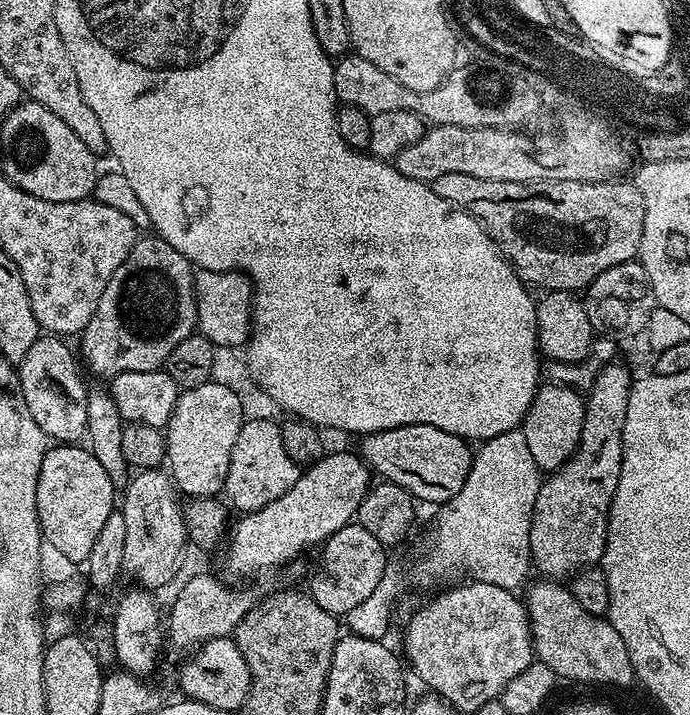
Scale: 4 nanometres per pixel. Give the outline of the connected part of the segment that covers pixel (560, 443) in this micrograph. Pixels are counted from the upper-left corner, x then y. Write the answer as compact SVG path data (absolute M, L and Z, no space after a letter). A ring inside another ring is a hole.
M544 382L537 388L528 413L524 415L522 431L526 446L541 473L557 472L576 453L576 447L582 438L585 403L585 397L581 393L579 396L574 389L567 388L564 384Z

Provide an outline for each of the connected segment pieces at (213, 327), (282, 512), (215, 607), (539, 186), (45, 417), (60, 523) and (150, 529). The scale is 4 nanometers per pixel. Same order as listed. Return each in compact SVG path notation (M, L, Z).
M199 269L192 277L196 295L196 326L216 348L238 348L248 342L252 326L252 281L239 270L215 272Z
M348 452L325 454L301 471L298 482L274 502L257 512L241 515L228 540L228 568L240 576L280 568L311 544L323 545L337 530L353 523L356 511L370 487L370 469L359 455Z
M200 572L180 584L180 593L166 616L166 640L176 648L197 647L198 642L216 640L220 636L231 637L240 617L242 607L208 572Z
M442 174L442 178L434 178L430 181L430 186L434 190L434 194L438 194L438 198L450 202L454 207L461 208L464 212L469 212L475 220L479 220L485 232L488 233L488 237L496 244L496 249L515 268L516 275L524 281L525 285L533 286L532 284L537 284L540 290L575 293L577 291L576 288L579 288L579 290L586 289L604 270L608 270L612 266L618 266L619 263L626 263L637 259L640 243L642 242L642 234L644 233L644 199L642 198L642 194L637 190L635 183L612 183L616 182L538 180L523 184L522 182L490 182L489 180L479 180L470 174Z
M50 334L37 337L19 361L18 383L31 417L44 434L53 441L74 444L81 441L87 433L88 388L84 386L74 356L65 344L67 343L63 339Z
M52 446L44 453L38 474L36 513L47 547L49 544L58 555L68 560L87 561L94 538L98 538L117 500L118 492L111 478L87 447Z
M143 469L129 479L120 498L126 529L122 566L124 570L138 574L137 581L148 590L160 588L175 579L182 548L188 542L185 515L176 496L177 489L165 471Z

